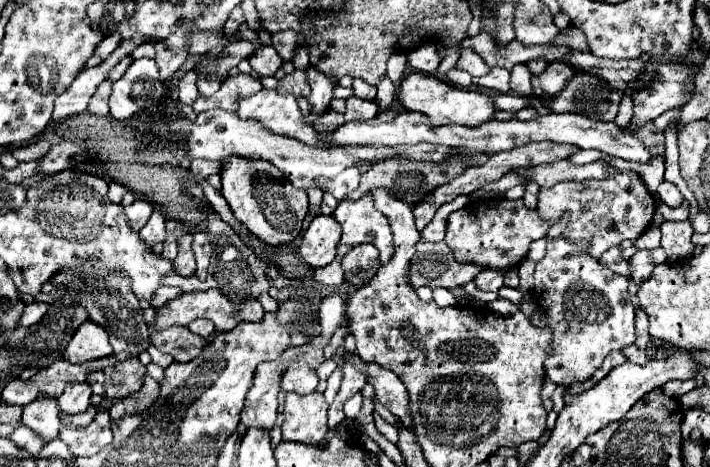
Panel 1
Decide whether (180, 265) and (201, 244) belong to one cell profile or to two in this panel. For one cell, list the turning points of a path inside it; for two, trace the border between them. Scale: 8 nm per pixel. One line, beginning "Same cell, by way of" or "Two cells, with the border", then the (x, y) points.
Two cells, with the border (192, 233), (192, 249), (195, 253), (195, 260), (197, 265), (195, 276)

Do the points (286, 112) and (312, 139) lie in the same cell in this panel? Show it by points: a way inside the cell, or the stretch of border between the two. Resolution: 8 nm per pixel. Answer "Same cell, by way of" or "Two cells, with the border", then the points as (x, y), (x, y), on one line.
Same cell, by way of (298, 124)

